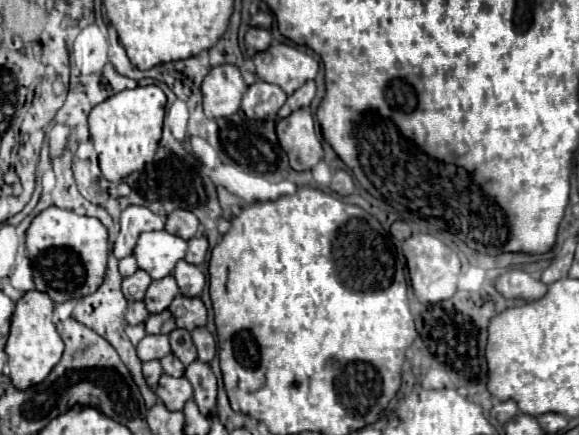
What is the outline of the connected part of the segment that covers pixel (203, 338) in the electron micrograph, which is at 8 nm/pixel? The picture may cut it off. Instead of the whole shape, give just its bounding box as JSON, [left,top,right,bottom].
[193,327,215,363]

